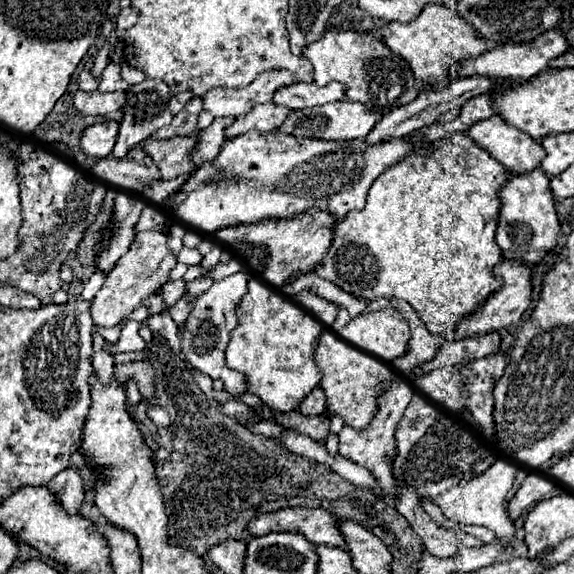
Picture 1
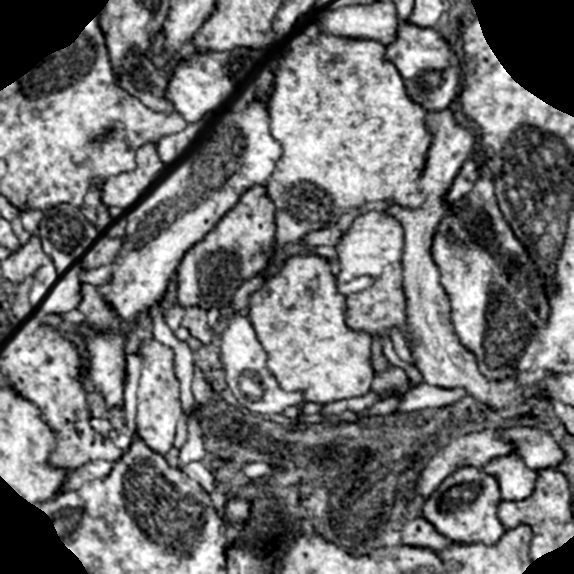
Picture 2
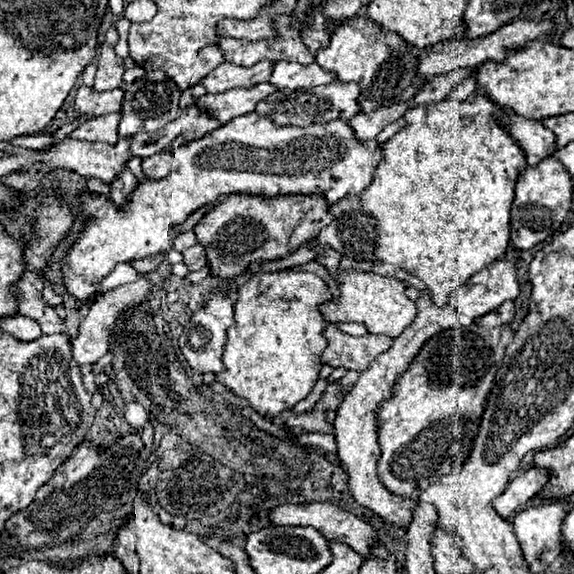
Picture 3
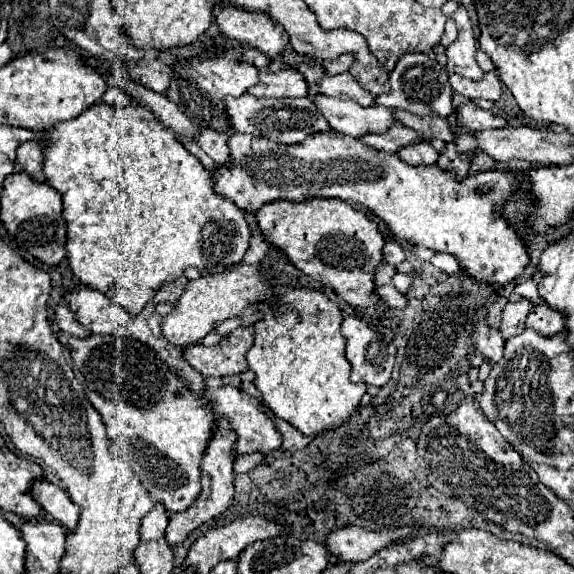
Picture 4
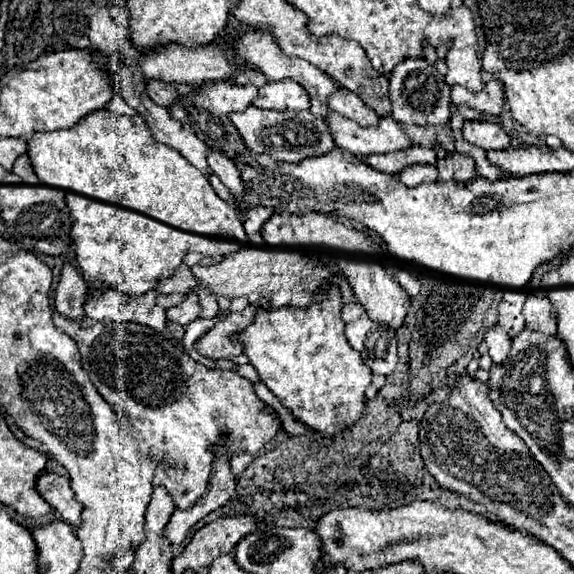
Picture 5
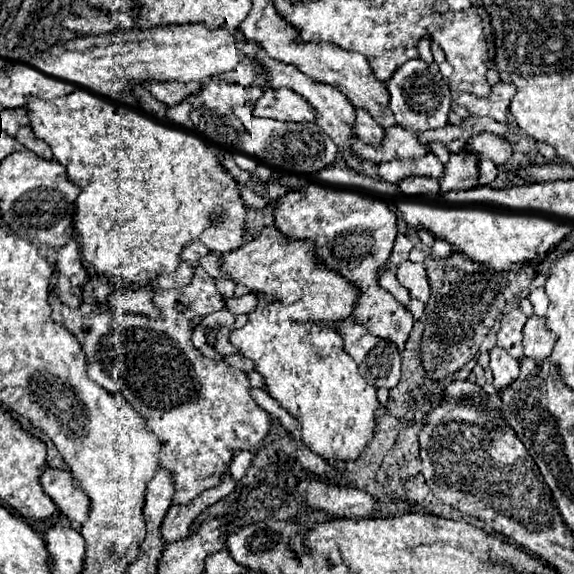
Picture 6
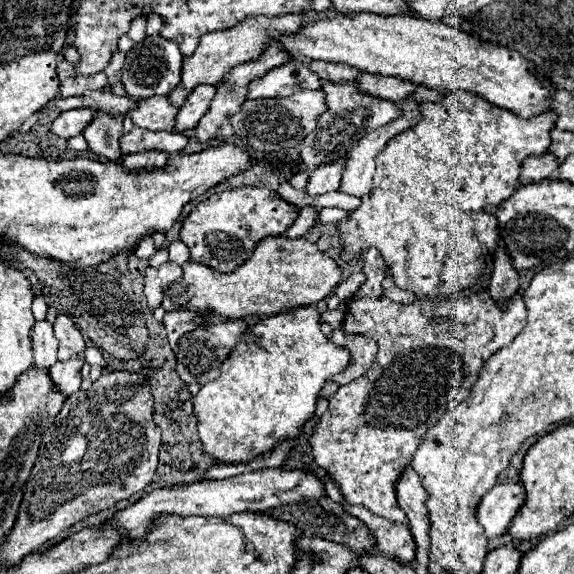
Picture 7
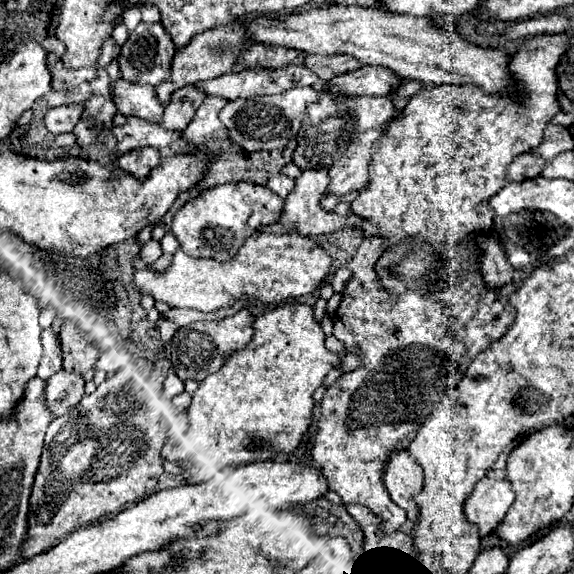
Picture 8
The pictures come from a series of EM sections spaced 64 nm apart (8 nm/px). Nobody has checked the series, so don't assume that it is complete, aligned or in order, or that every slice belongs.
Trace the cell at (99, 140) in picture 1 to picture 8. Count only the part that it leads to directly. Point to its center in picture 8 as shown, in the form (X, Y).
(63, 119)

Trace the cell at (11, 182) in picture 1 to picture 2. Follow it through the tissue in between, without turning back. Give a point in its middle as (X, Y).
(6, 459)

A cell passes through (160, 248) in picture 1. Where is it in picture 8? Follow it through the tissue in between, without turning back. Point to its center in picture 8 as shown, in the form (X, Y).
(63, 392)

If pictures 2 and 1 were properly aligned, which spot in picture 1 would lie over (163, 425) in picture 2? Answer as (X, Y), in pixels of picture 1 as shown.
(110, 313)

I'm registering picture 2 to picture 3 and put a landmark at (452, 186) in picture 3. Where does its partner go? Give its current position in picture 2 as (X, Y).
(348, 106)

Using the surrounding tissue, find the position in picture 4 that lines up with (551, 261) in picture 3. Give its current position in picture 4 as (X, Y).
(23, 273)

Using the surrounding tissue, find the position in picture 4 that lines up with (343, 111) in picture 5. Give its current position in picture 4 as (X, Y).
(345, 97)

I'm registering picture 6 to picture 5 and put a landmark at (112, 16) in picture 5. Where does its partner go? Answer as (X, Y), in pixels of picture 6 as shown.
(109, 8)

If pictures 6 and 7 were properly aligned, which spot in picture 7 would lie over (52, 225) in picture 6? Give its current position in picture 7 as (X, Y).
(523, 249)

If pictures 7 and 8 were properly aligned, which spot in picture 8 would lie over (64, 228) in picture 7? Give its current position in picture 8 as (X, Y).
(59, 224)

